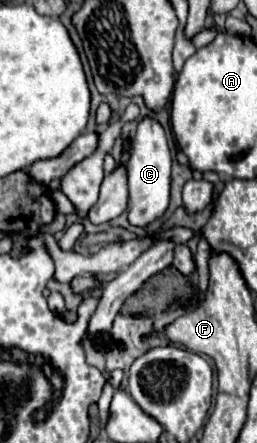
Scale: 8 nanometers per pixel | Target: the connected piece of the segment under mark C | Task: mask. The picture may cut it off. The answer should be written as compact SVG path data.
M144 116L138 122L138 130L132 140L132 154L128 162L128 186L130 186L130 210L128 220L134 226L146 226L154 222L166 208L170 200L170 168L172 156L164 136L164 128L158 120Z

